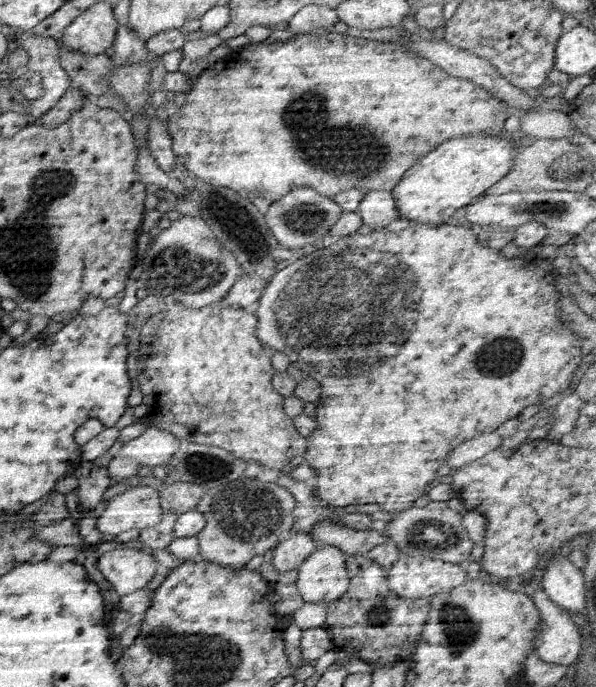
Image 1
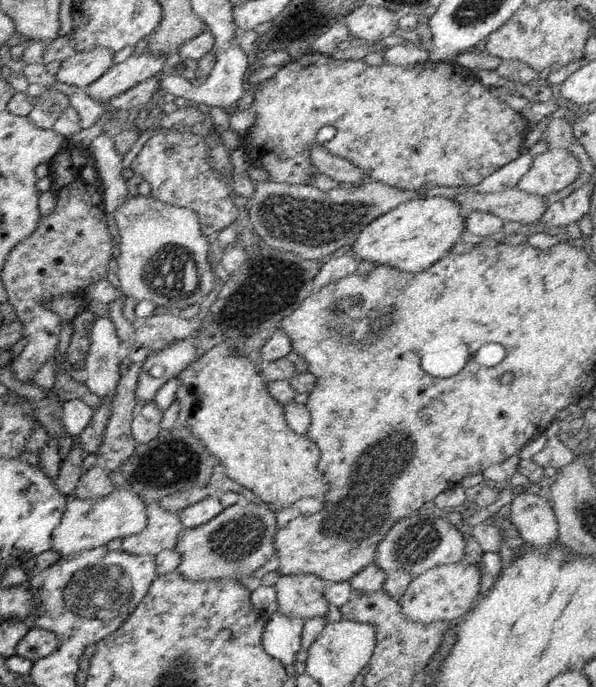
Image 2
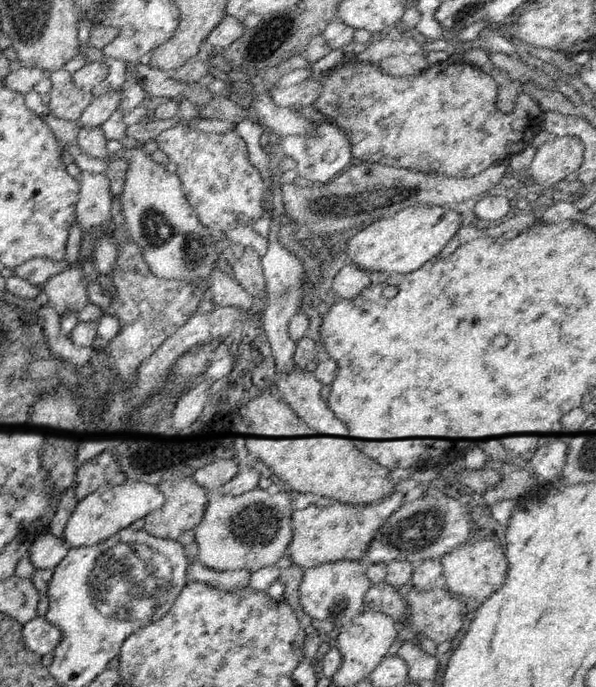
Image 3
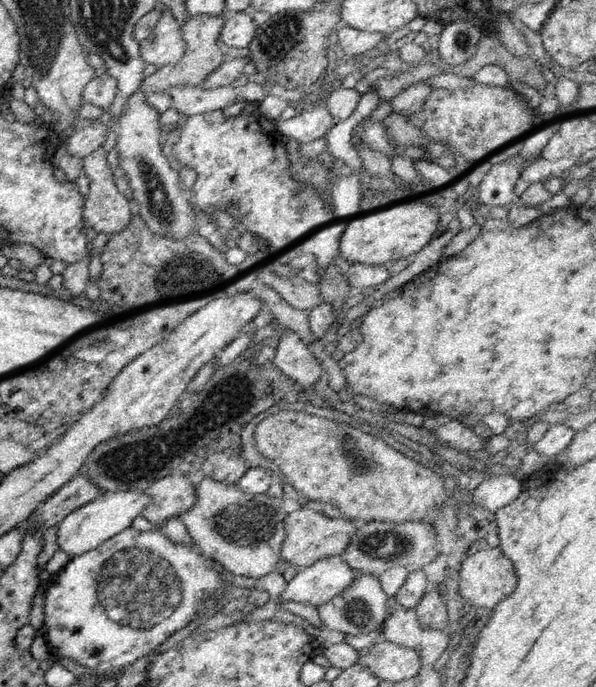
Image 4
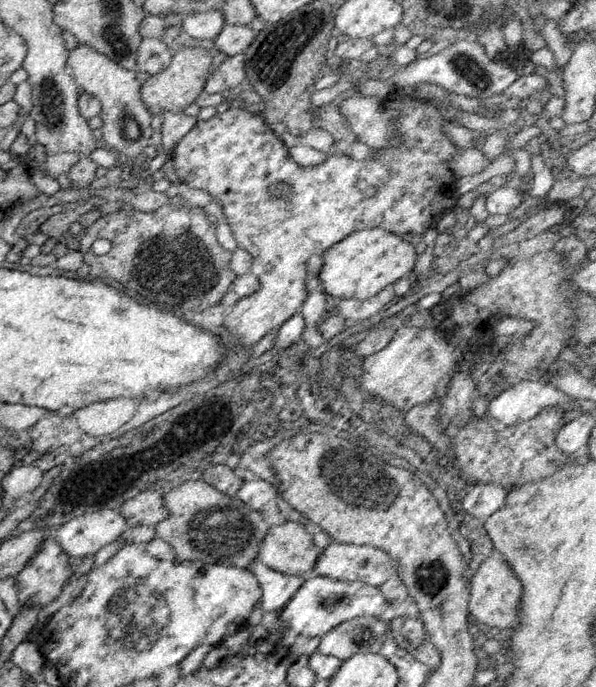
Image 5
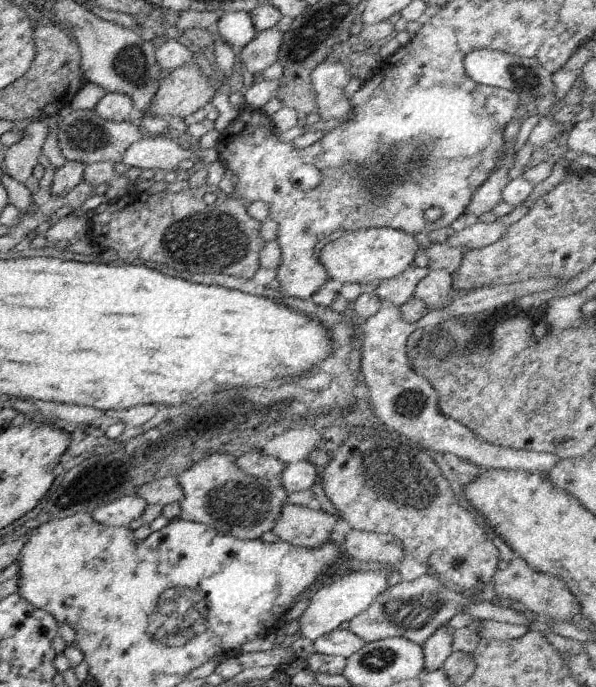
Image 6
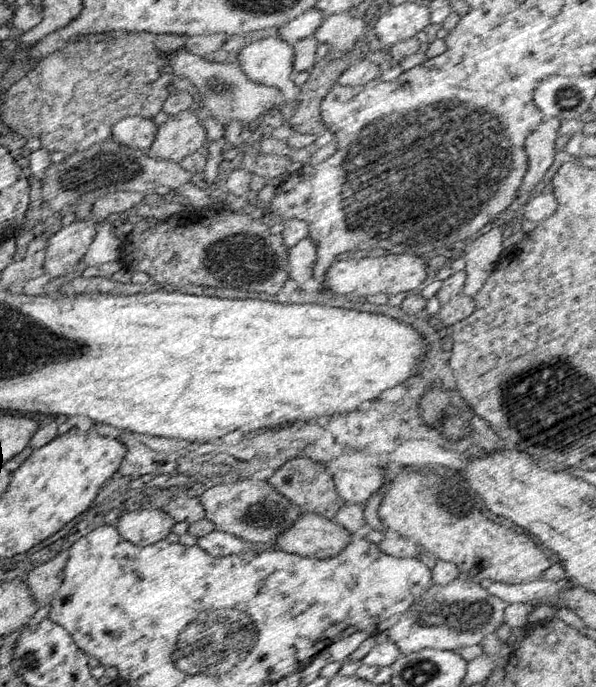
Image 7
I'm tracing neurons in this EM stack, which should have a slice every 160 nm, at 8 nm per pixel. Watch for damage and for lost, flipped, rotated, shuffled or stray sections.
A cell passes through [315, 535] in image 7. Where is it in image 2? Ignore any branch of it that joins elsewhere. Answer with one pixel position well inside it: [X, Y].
[362, 338]

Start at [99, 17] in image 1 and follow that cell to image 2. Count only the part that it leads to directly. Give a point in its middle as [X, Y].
[80, 70]

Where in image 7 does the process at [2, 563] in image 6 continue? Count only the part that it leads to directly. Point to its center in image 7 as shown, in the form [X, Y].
[45, 580]

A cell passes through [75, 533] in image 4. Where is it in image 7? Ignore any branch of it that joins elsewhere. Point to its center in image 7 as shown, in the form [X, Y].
[141, 528]

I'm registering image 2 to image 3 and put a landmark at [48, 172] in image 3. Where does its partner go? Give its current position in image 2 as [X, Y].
[41, 171]

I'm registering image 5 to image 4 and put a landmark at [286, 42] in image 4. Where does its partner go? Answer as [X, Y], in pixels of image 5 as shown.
[271, 50]

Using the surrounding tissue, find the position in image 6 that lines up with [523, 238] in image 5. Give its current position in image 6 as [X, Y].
[538, 223]

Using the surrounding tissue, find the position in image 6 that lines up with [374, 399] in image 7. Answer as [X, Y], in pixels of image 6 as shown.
[354, 383]

